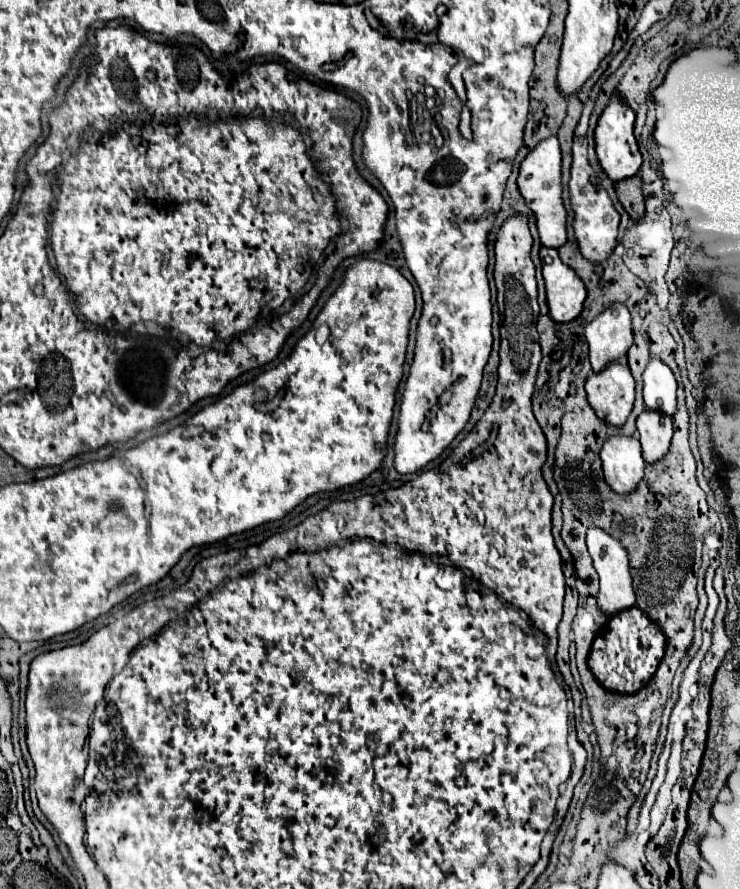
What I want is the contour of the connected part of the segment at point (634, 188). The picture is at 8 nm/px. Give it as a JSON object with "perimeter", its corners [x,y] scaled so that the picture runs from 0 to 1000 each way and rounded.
{"perimeter":[[[851,198],[832,207],[835,223],[843,232],[843,236],[851,241],[854,247],[862,247],[870,243],[870,218],[868,218],[868,200]]]}

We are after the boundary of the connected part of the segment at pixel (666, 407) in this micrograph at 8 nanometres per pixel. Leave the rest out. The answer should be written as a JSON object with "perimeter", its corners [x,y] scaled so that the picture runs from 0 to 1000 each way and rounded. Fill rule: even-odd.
{"perimeter":[[[878,400],[878,407],[868,425],[870,425],[870,454],[878,461],[892,461],[908,468],[916,436],[908,416],[897,407],[892,407],[892,403]]]}

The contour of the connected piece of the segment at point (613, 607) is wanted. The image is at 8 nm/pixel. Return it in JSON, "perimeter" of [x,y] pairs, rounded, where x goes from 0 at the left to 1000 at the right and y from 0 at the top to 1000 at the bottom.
{"perimeter":[[[800,592],[792,601],[792,612],[795,612],[795,621],[803,630],[803,639],[811,648],[811,666],[808,666],[808,675],[811,675],[811,684],[827,693],[835,691],[843,684],[851,684],[859,673],[857,673],[857,659],[854,659],[854,646],[851,646],[851,628],[846,616],[830,605],[824,603],[819,596]]]}

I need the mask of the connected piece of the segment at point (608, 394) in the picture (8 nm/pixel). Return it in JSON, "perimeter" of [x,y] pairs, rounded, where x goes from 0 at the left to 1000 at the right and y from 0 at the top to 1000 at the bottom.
{"perimeter":[[[824,407],[792,427],[792,443],[805,466],[830,479],[841,479],[857,454],[857,425],[843,407]]]}

